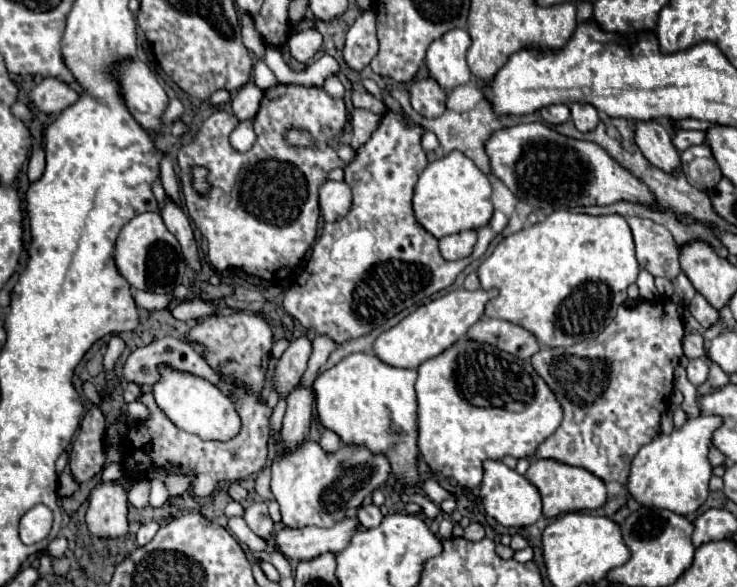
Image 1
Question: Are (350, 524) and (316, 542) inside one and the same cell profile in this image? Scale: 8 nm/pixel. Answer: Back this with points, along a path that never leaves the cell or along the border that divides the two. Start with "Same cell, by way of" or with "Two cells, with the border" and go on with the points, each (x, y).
Same cell, by way of (331, 535)

